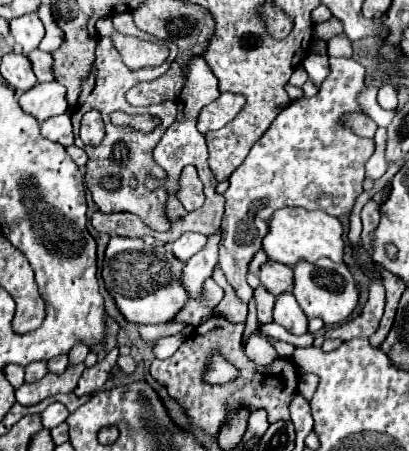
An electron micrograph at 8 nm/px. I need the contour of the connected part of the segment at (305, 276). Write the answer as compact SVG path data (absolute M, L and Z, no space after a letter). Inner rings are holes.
M321 258L315 264L299 262L293 270L295 270L293 296L297 298L297 304L309 318L315 316L315 318L321 318L327 326L333 326L347 320L357 308L359 292L355 286L355 278L345 264L337 264L333 260Z

